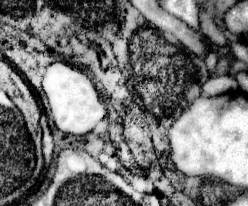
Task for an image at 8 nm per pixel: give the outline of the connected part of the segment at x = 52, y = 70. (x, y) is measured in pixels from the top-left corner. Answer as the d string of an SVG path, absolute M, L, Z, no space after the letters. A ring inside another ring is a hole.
M54 62L46 68L42 88L48 96L52 118L58 130L64 134L74 134L74 136L84 136L94 130L94 126L106 116L106 102L98 94L94 82L78 68L66 64L66 62Z

